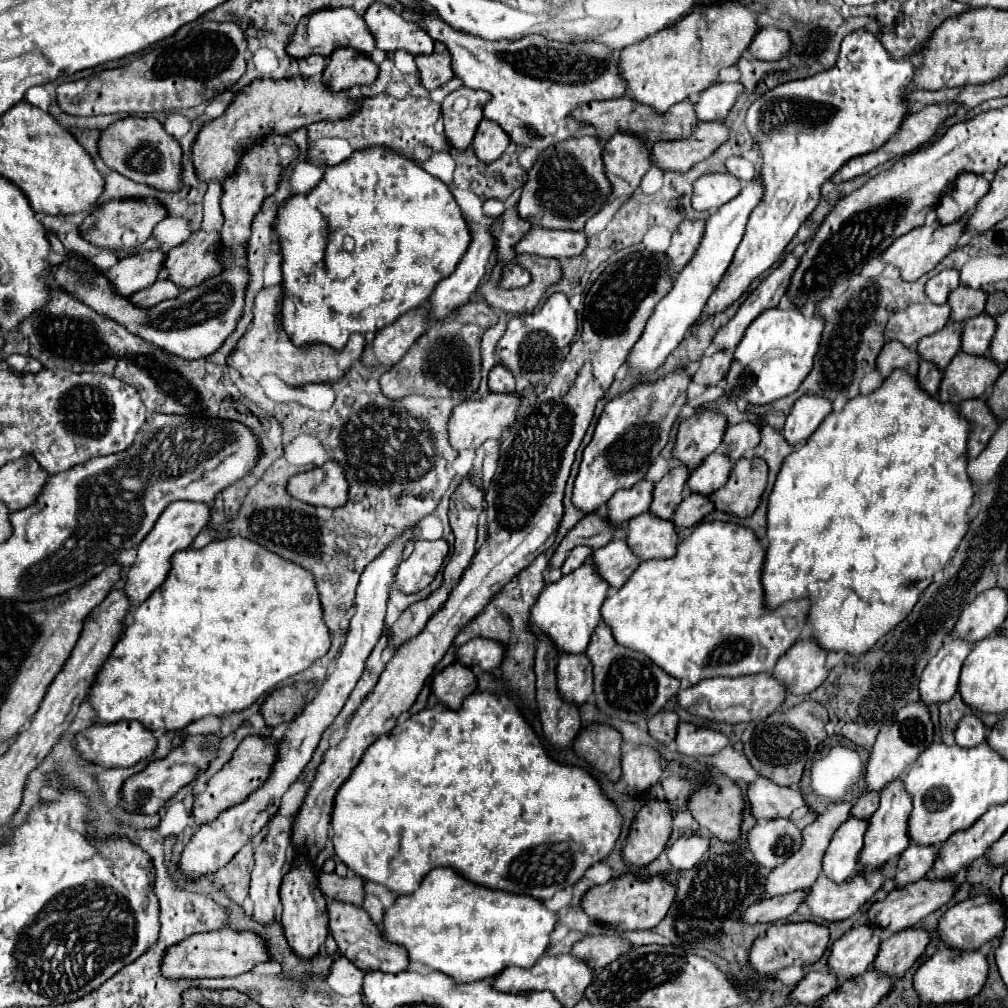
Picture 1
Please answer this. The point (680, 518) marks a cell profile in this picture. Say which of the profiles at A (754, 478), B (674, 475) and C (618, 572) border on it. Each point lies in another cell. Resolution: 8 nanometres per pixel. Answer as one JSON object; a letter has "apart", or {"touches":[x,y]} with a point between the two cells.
{"A":{"touches":[711,501]},"B":{"touches":[677,504]},"C":"apart"}

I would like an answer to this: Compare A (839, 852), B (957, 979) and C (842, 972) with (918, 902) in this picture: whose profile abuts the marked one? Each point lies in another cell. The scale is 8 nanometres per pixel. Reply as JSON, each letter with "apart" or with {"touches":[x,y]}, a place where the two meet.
{"A":"apart","B":"apart","C":{"touches":[875,926]}}

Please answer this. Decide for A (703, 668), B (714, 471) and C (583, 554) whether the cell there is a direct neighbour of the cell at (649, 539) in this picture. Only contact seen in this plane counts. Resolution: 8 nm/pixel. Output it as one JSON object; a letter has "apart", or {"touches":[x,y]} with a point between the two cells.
{"A":{"touches":[663,558]},"B":"apart","C":"apart"}

